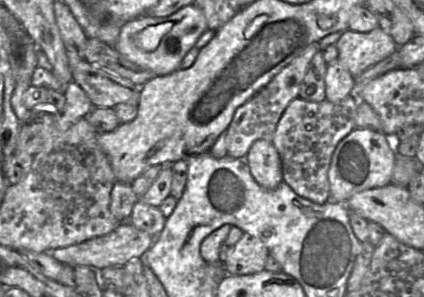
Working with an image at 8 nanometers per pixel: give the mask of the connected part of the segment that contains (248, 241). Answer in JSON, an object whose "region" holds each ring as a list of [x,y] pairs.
{"region":[[[243,233],[233,252],[224,262],[227,274],[251,275],[264,270],[269,250],[258,238]]]}

